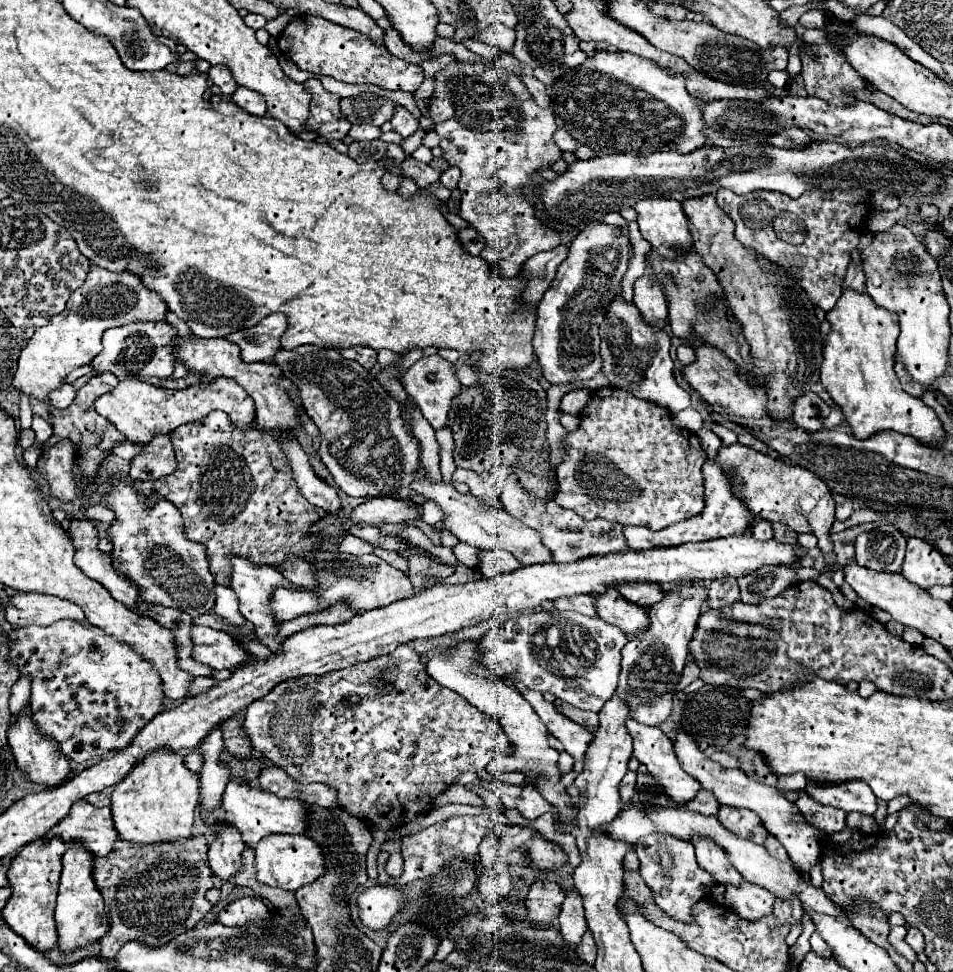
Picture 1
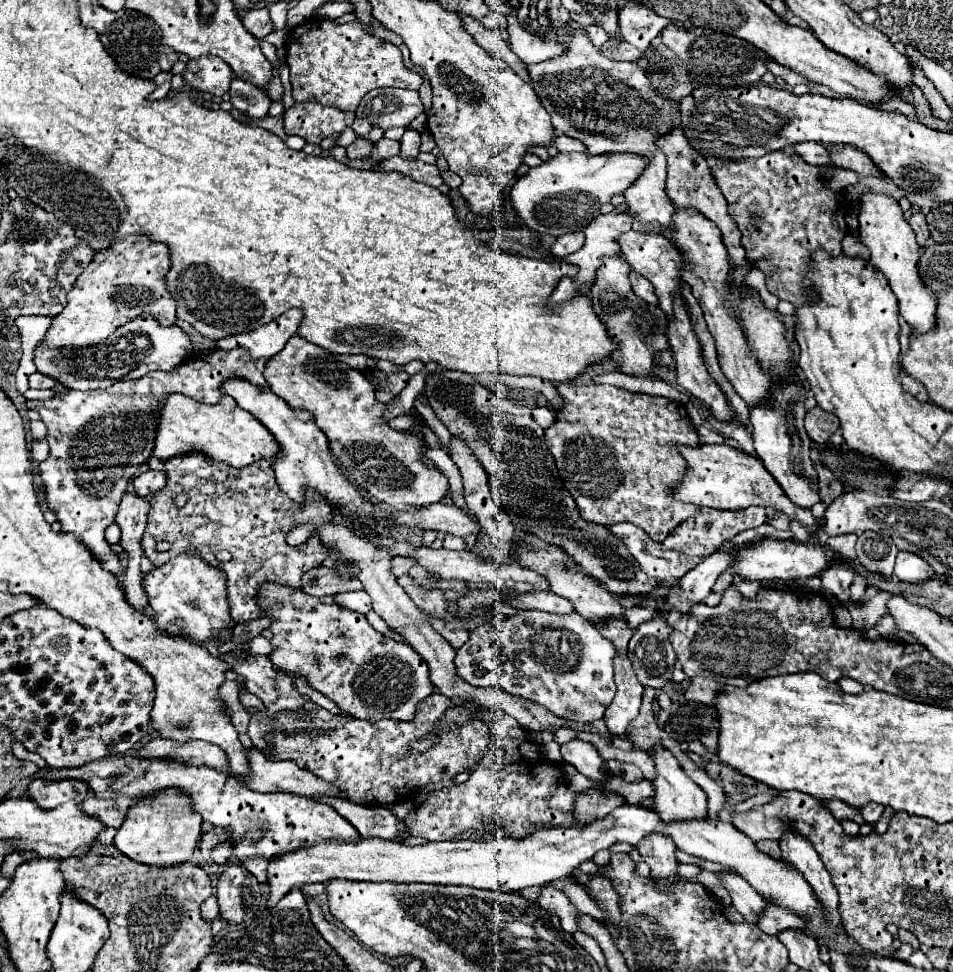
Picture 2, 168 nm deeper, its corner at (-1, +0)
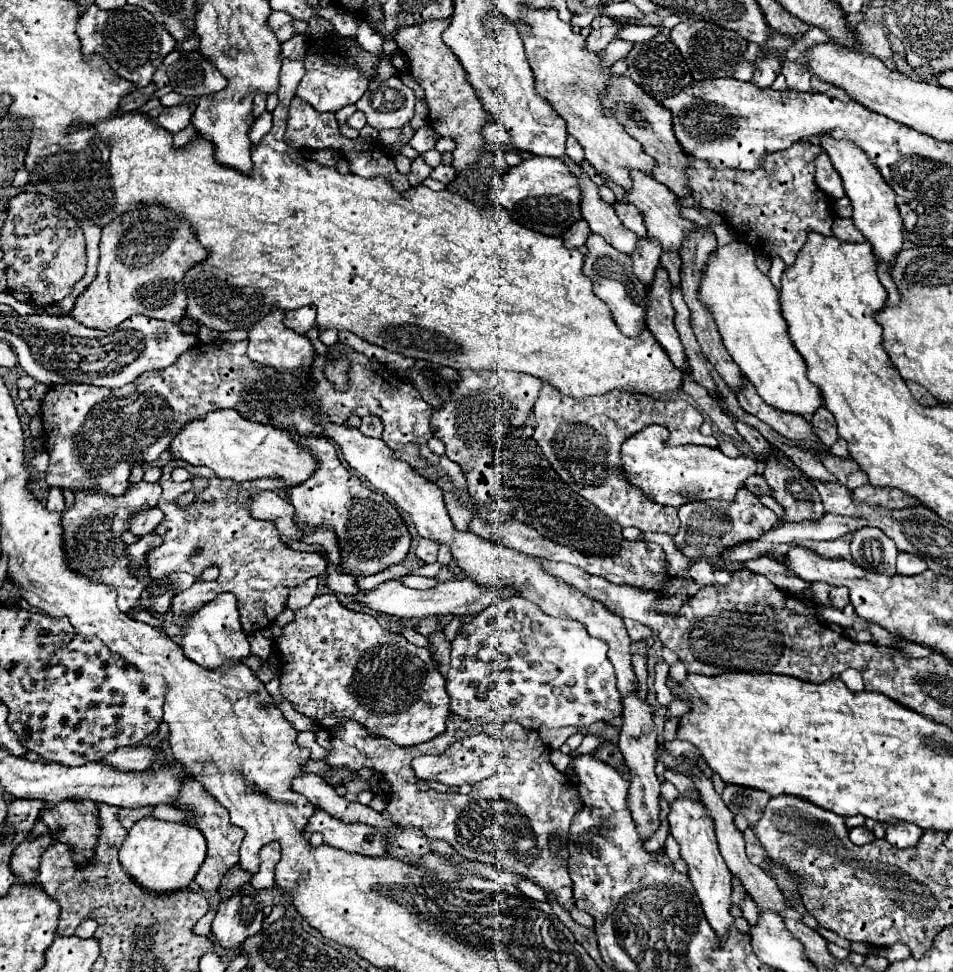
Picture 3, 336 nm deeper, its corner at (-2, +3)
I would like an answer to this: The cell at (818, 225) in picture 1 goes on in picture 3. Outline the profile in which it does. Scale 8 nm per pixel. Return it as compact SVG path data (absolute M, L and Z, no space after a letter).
M799 140L791 148L767 156L767 160L763 160L761 168L757 168L753 172L745 172L745 170L737 170L737 168L719 170L715 166L711 166L707 160L695 160L695 164L691 164L691 168L689 168L693 198L701 206L715 210L723 218L723 222L727 224L727 228L731 230L731 234L735 238L745 240L757 252L779 256L785 262L785 266L791 268L795 264L797 252L803 248L803 244L807 240L809 230L815 230L823 236L833 234L831 226L833 226L835 210L831 210L831 198L825 192L821 192L817 188L817 184L813 182L813 158L819 152L821 152L819 146L811 144L809 140Z

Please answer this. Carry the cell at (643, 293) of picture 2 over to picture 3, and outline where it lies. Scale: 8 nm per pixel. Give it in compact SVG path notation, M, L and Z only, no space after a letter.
M643 238L643 244L639 244L639 252L635 252L635 256L631 256L631 260L633 260L633 274L645 286L649 286L653 282L655 270L659 266L661 252L663 250L659 248L659 244L655 244L655 240Z

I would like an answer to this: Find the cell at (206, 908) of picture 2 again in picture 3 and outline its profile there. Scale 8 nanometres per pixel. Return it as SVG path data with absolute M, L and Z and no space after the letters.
M209 908L209 912L195 924L193 932L195 932L195 934L211 934L211 920L213 920L213 918L215 918L215 910Z

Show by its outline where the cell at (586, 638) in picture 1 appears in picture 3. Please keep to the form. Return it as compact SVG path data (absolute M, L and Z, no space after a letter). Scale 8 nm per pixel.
M513 596L513 598L505 598L505 600L497 600L495 604L491 604L489 608L485 608L481 614L469 618L469 622L465 622L457 634L457 638L451 644L451 664L447 670L447 694L451 696L451 710L459 716L463 716L465 720L473 720L473 724L479 722L519 722L521 726L529 728L529 730L539 730L539 728L561 728L561 726L577 726L577 724L593 724L595 720L613 720L615 716L619 716L623 712L623 706L619 704L619 692L615 688L615 672L611 668L611 662L607 658L607 650L609 646L587 634L587 630L583 628L583 624L579 624L577 620L571 618L553 618L547 616L537 604L521 598L521 596Z

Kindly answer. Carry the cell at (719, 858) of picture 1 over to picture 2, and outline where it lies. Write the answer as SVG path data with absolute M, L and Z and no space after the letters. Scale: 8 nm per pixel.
M718 873L722 879L722 885L730 891L732 897L732 905L736 907L738 913L742 913L742 917L748 923L758 923L758 919L762 917L762 911L766 909L766 901L738 875L738 873Z

